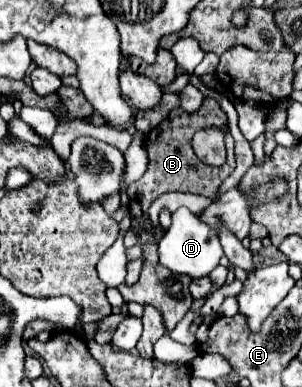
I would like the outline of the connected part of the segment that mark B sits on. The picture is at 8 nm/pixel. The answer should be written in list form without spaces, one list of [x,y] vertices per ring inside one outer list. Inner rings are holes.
[[[206,97],[202,107],[194,113],[184,113],[182,109],[172,109],[170,117],[160,123],[158,127],[148,133],[146,141],[146,153],[148,153],[148,169],[146,173],[134,181],[128,189],[128,201],[130,201],[130,215],[132,225],[140,225],[146,231],[154,231],[150,219],[148,219],[148,207],[150,203],[160,197],[164,191],[182,191],[182,193],[196,193],[204,197],[216,197],[218,187],[224,183],[224,179],[234,171],[236,157],[234,157],[234,141],[230,135],[226,135],[226,149],[228,149],[228,161],[222,167],[210,167],[192,151],[192,135],[202,127],[226,127],[226,113],[220,109],[218,101],[212,97]]]

